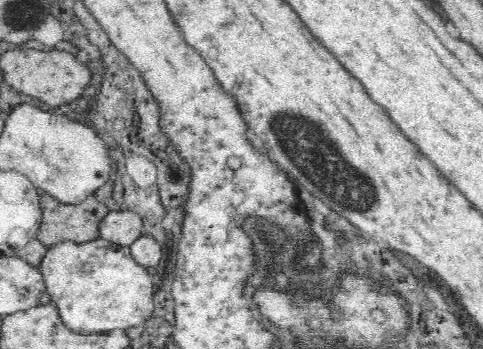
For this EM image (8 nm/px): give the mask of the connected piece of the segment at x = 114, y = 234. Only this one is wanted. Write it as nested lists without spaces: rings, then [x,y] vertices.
[[[110,210],[97,225],[97,234],[114,244],[130,246],[143,235],[142,217],[131,210]]]

